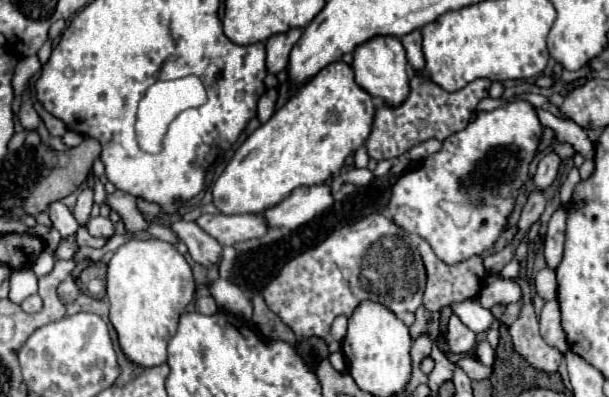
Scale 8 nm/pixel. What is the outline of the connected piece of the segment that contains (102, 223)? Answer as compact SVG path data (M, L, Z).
M91 217L85 223L85 229L93 235L93 237L111 237L113 235L113 223L107 217Z

